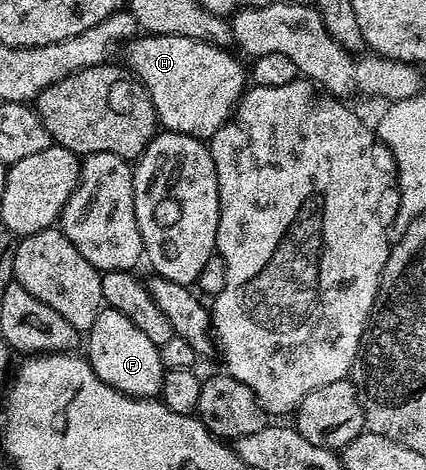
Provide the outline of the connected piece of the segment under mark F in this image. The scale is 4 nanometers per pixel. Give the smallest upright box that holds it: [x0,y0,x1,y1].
[85,308,165,398]

